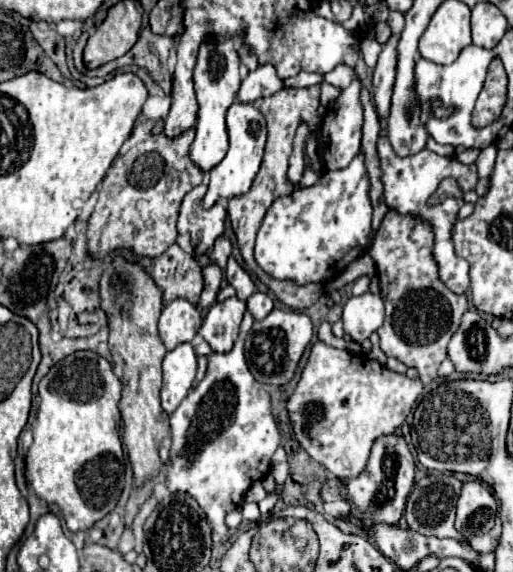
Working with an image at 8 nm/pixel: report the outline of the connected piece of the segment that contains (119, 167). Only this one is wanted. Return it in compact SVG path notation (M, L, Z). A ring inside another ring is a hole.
M189 130L181 134L179 138L167 138L165 134L151 134L145 142L133 146L123 158L117 158L113 166L109 168L105 180L101 182L99 188L99 198L93 208L93 214L87 224L87 252L93 260L103 260L107 254L115 250L131 250L135 256L147 256L147 258L157 258L161 256L171 244L175 244L177 238L177 216L179 216L179 206L183 196L199 186L203 182L203 172L189 160L189 146L195 138L195 130ZM147 154L155 154L161 158L161 168L139 168L135 170L135 162Z

